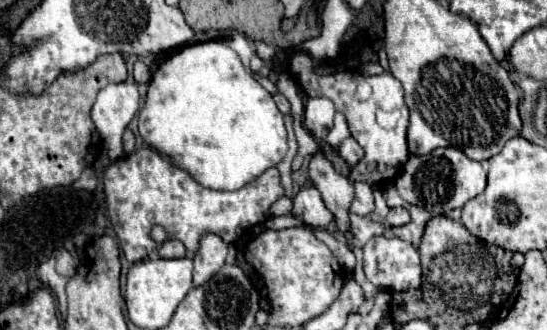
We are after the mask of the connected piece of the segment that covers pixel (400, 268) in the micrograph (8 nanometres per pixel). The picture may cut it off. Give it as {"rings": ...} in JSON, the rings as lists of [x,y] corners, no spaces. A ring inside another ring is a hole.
{"rings":[[[369,239],[363,249],[367,279],[383,289],[409,291],[421,287],[419,253],[403,239]]]}

